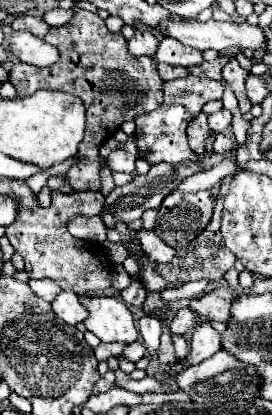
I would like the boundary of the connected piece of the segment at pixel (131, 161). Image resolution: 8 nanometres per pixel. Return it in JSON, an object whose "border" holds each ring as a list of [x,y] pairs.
{"border":[[[115,149],[109,157],[107,157],[107,165],[111,167],[111,171],[123,171],[123,173],[133,173],[135,171],[135,157]]]}

